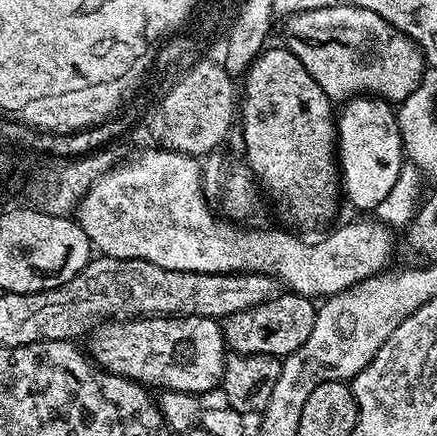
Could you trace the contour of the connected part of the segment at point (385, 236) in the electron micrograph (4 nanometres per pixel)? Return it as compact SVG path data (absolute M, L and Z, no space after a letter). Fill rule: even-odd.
M151 146L148 152L143 152L124 164L119 162L112 166L104 176L97 178L89 186L78 206L77 223L91 239L92 249L113 258L153 262L153 266L161 266L174 272L260 272L275 277L280 285L299 296L312 298L336 296L346 288L370 280L388 267L386 264L395 252L396 233L382 221L376 218L351 220L316 244L310 244L291 232L282 232L279 228L240 226L213 211L212 205L203 194L205 176L199 164L196 157Z

